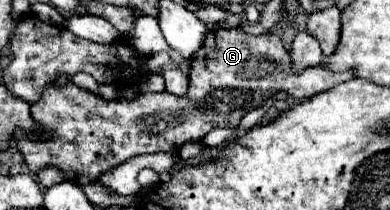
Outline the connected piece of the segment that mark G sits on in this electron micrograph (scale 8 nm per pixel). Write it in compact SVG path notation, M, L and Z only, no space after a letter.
M219 28L211 30L207 38L203 40L203 46L199 48L199 54L191 56L191 68L189 68L189 90L185 96L175 96L169 92L145 92L137 96L133 102L129 100L103 100L101 96L95 96L73 82L67 82L65 86L47 84L41 92L41 98L33 104L31 116L41 126L47 126L53 130L51 140L45 142L33 142L27 140L23 132L17 132L17 150L23 154L25 164L33 174L37 174L41 168L55 166L59 168L71 182L77 186L95 182L103 170L109 170L111 166L117 166L119 162L125 162L127 158L139 156L139 154L155 154L155 152L167 152L173 154L175 148L179 148L185 142L197 142L203 140L213 128L237 128L241 118L247 114L249 104L259 108L265 100L269 100L275 92L287 92L293 98L311 98L323 90L329 90L331 86L337 86L345 80L355 78L351 70L347 72L331 72L323 64L315 66L311 70L303 70L303 74L291 74L291 58L289 52L283 48L283 42L279 36L267 32L261 36L251 36L237 28Z

